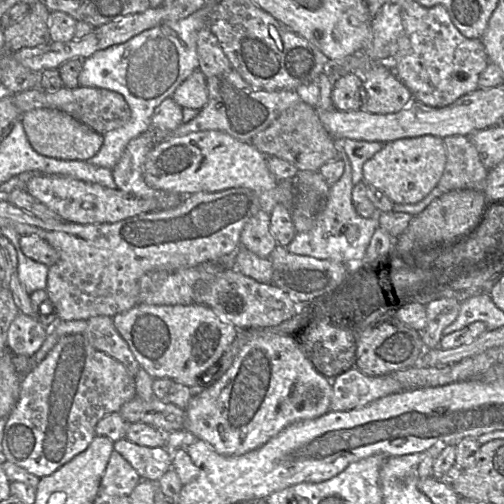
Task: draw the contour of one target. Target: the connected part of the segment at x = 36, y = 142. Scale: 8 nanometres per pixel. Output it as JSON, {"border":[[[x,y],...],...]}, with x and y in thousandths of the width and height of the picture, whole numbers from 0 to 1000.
{"border":[[[97,212],[67,216],[44,224],[40,238],[60,288],[85,310],[123,317],[173,319],[188,310],[204,288],[204,268],[113,216]]]}

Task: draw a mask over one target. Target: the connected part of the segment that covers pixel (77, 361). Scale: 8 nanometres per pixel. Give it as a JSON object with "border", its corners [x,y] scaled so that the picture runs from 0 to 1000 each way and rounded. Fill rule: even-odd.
{"border":[[[167,663],[125,667],[89,710],[44,748],[38,792],[8,847],[2,911],[77,948],[97,944],[173,891],[190,867],[188,849],[198,831],[236,817],[266,788],[268,750],[240,718],[188,692]]]}

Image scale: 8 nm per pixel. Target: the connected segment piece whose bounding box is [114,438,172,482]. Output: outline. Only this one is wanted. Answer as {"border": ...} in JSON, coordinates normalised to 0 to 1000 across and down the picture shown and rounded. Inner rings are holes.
{"border":[[[244,869],[226,877],[226,895],[240,901],[286,952],[312,956],[341,929],[341,895],[331,889],[280,885]]]}

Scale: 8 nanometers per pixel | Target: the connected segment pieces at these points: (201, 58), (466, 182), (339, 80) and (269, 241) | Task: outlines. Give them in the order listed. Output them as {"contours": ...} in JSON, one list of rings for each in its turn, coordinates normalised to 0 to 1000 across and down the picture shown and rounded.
{"contours":[[[[413,54],[401,56],[393,65],[391,109],[393,137],[409,155],[460,135],[431,73]]],[[[889,270],[879,274],[887,321],[869,371],[881,381],[895,377],[937,375],[960,381],[970,337],[958,327],[950,304],[933,270]]],[[[688,145],[667,153],[661,161],[659,206],[665,216],[675,220],[704,220],[718,214],[718,181],[720,155],[714,147]]],[[[516,415],[484,446],[476,466],[476,488],[518,512],[532,512],[550,486],[536,460],[536,427]]]]}

